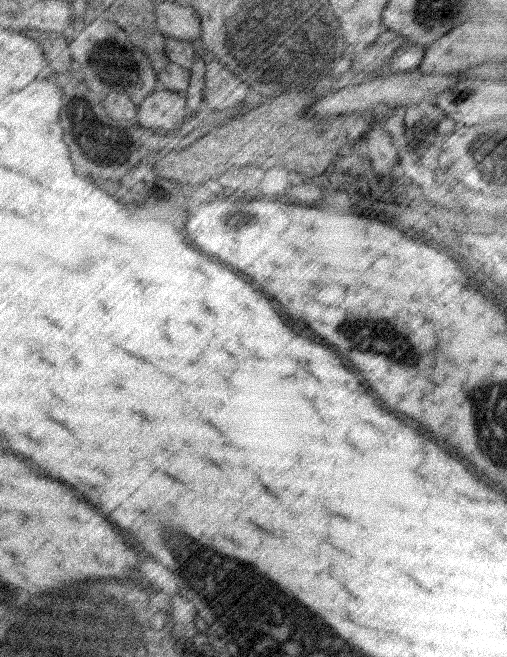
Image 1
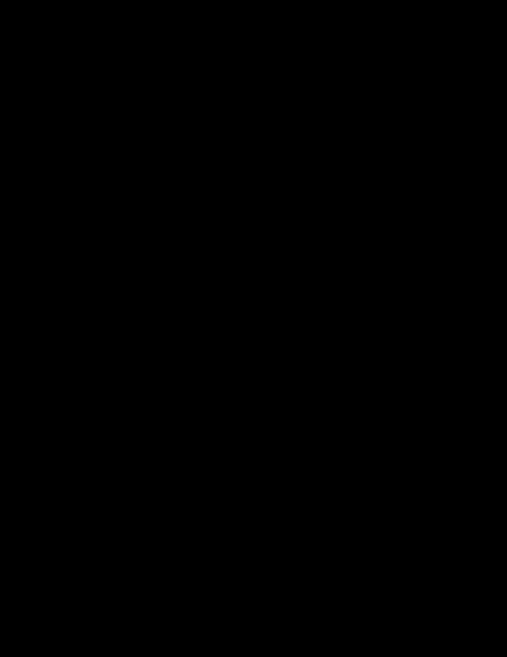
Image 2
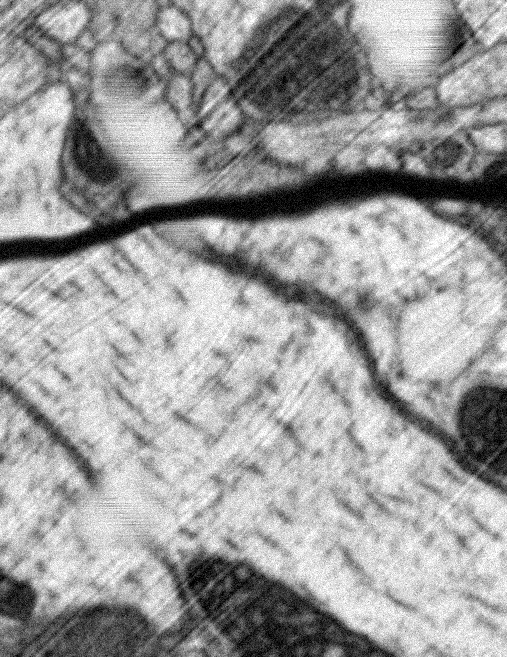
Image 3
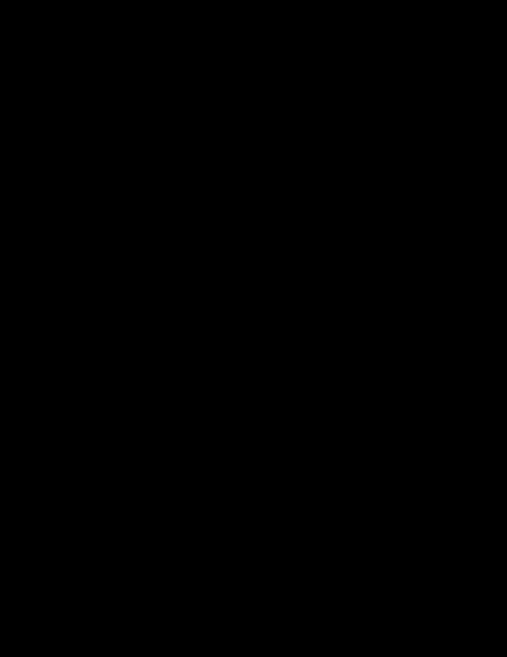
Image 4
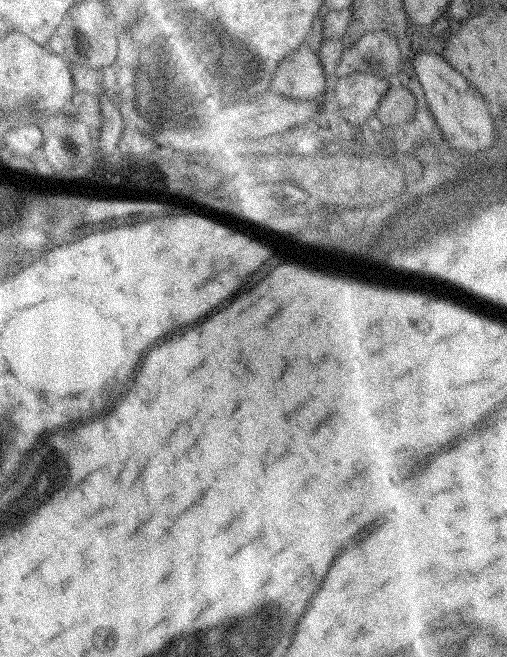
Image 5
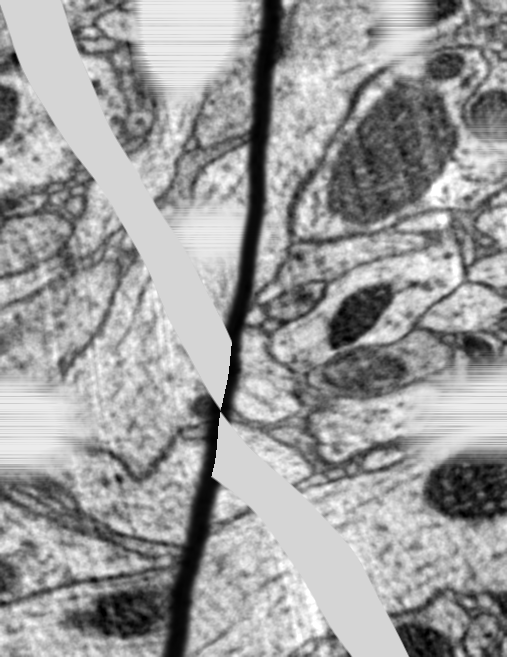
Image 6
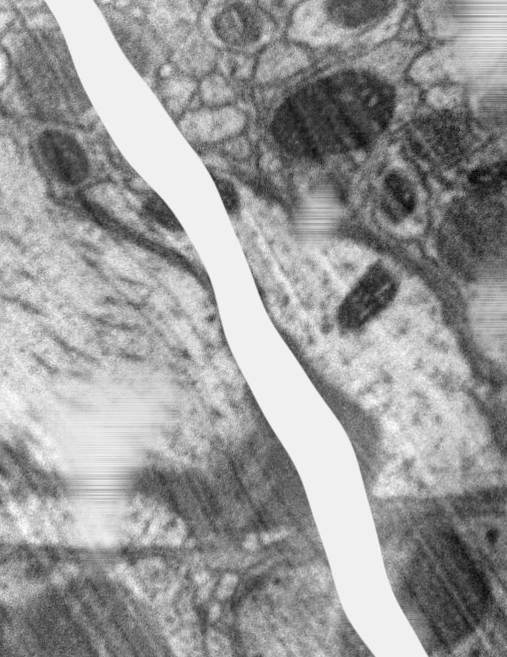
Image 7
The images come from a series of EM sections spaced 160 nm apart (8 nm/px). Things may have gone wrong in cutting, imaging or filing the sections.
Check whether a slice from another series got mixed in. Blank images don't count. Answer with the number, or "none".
6

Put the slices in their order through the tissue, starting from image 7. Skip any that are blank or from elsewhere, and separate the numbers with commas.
7, 1, 3, 5

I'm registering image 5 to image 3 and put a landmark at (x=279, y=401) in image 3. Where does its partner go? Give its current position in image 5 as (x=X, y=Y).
(x=229, y=392)

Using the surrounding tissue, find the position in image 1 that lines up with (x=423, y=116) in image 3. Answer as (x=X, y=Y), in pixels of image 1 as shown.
(x=413, y=84)

